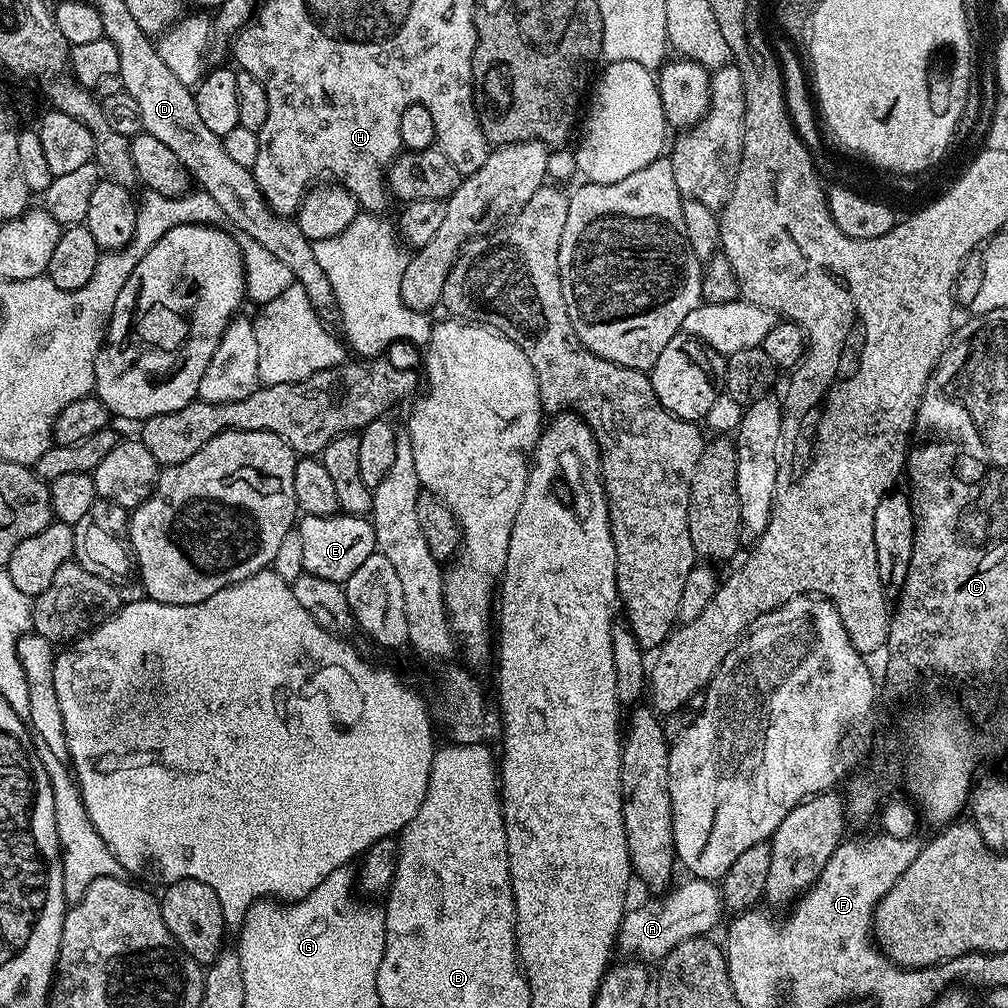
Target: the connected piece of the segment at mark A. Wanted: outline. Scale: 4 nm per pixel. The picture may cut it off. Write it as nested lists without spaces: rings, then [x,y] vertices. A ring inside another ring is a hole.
[[[695,878],[678,884],[665,894],[652,898],[656,900],[648,900],[637,908],[629,907],[625,911],[618,933],[619,951],[628,952],[624,954],[644,962],[659,962],[682,941],[695,936],[708,936],[711,928],[719,926],[720,919],[726,916],[726,905],[719,887],[711,880]]]

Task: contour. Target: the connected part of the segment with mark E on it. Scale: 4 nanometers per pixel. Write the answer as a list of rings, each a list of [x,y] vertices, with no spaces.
[[[337,514],[335,516],[306,516],[298,520],[298,531],[302,534],[302,566],[305,572],[318,578],[343,585],[377,551],[376,535],[371,519],[363,516]]]

